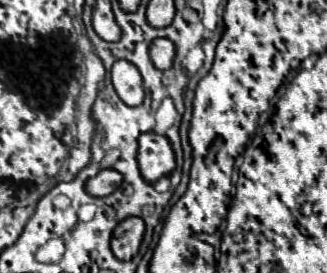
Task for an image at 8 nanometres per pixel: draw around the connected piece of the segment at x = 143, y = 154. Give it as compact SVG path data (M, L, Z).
M155 132L141 134L137 138L139 150L137 150L137 164L141 178L149 184L155 184L159 178L167 176L175 168L175 154L171 150L171 144L165 136L159 136Z

